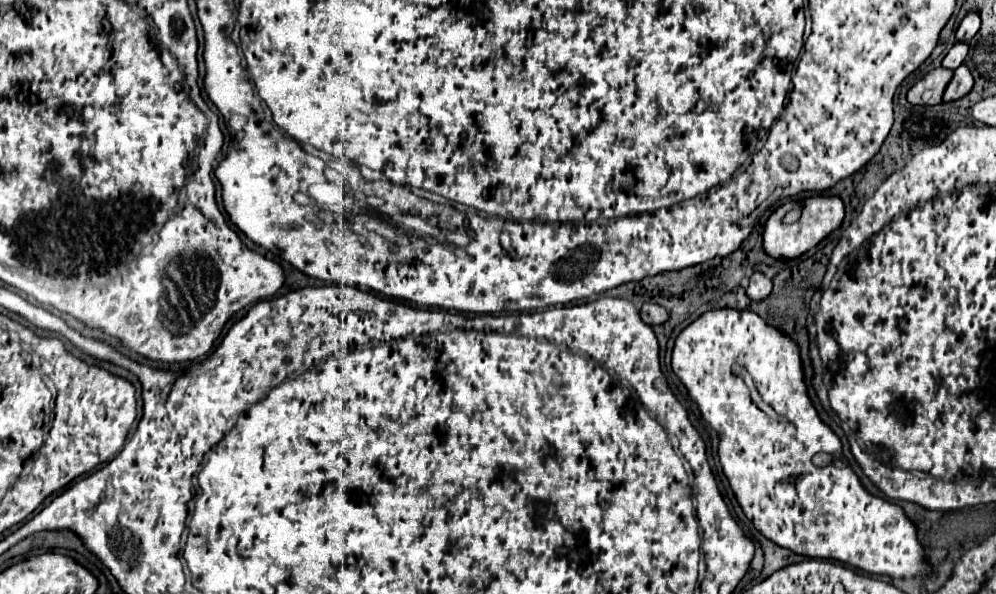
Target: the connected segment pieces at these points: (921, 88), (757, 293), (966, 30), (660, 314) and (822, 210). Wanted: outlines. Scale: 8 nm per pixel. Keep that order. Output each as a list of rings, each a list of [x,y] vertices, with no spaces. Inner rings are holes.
[[[934,68],[932,72],[928,72],[920,82],[916,82],[910,90],[908,90],[908,102],[916,104],[916,106],[936,106],[942,102],[942,94],[948,86],[948,82],[952,80],[952,70],[944,70]]]
[[[754,272],[754,274],[750,276],[750,286],[746,288],[748,298],[754,300],[754,302],[758,302],[758,300],[764,300],[770,292],[772,292],[772,282],[770,282],[764,274]]]
[[[976,12],[966,14],[966,18],[962,20],[962,24],[956,30],[956,40],[958,42],[968,42],[976,36],[976,32],[980,30],[980,16]]]
[[[644,304],[642,310],[640,310],[640,314],[642,314],[642,320],[644,320],[646,324],[650,324],[650,326],[654,326],[654,324],[664,324],[664,322],[670,318],[668,312],[666,312],[662,306],[658,306],[658,304]]]
[[[810,196],[802,202],[788,202],[778,210],[774,210],[768,222],[764,224],[762,250],[776,260],[794,260],[804,252],[808,252],[810,248],[814,248],[818,242],[822,242],[830,232],[834,232],[842,224],[842,218],[844,218],[844,204],[838,196]],[[794,208],[800,210],[800,218],[792,224],[784,224],[782,222],[784,216]]]

